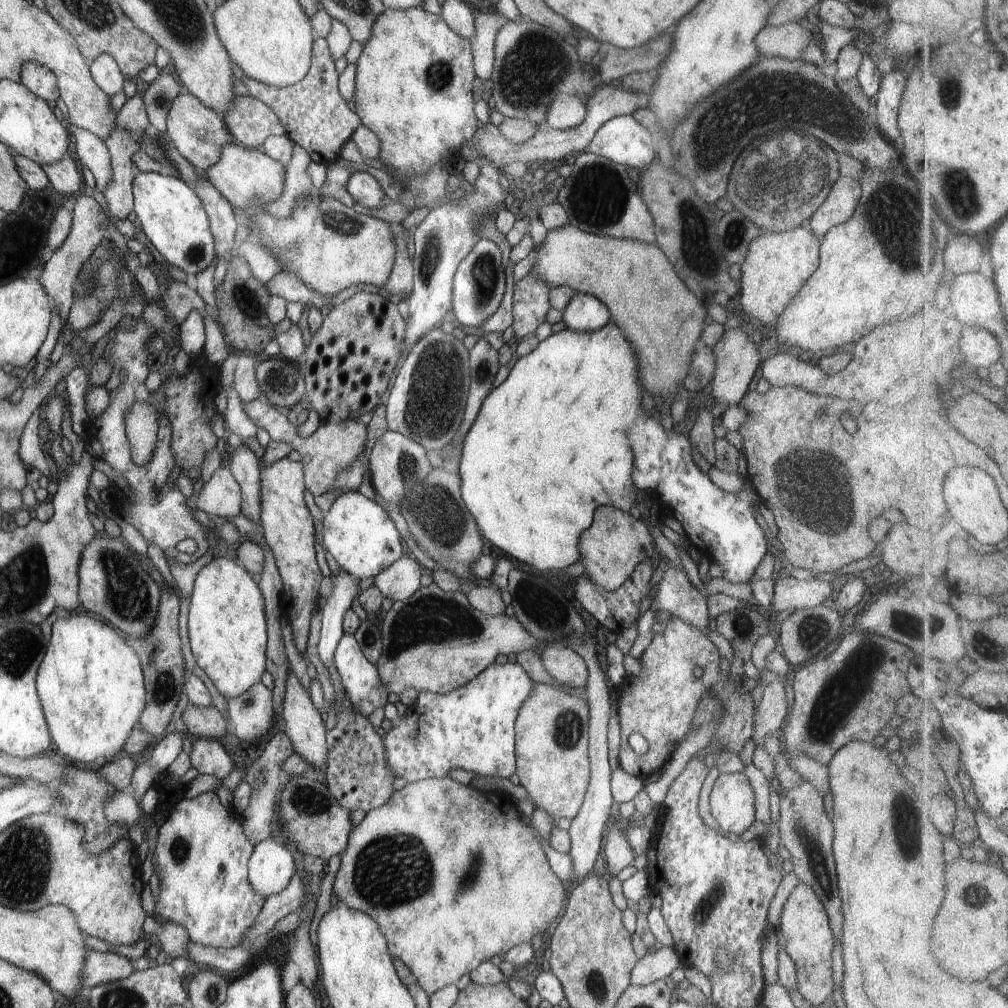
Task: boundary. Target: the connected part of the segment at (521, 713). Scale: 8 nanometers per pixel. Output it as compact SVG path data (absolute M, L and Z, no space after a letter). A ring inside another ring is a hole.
M533 683L514 720L514 753L519 784L538 810L555 818L572 819L584 799L590 768L588 761L588 704L583 696L573 696L558 687Z

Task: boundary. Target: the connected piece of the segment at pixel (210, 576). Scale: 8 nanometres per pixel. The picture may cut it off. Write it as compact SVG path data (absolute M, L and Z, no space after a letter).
M215 557L197 573L190 595L187 632L194 661L221 696L230 699L242 695L260 680L266 669L264 598L258 584L232 557Z

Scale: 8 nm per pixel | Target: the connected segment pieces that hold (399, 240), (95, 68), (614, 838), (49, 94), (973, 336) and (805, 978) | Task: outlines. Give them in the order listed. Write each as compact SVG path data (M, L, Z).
M389 223L392 237L394 238L394 245L396 246L394 263L388 276L387 282L383 288L387 288L389 294L405 295L403 300L408 298L412 291L412 260L407 257L407 249L405 247L406 231L397 223Z
M100 54L88 62L89 72L95 84L110 98L122 92L125 77L117 63L108 54Z
M619 818L610 819L607 822L607 830L607 840L603 846L604 874L611 878L625 866L631 865L635 856L627 844L623 831L619 829Z
M33 61L23 63L19 82L49 104L53 104L58 97L56 76L45 65Z
M967 326L962 336L961 350L968 364L975 368L991 368L1002 359L1002 344L995 334L979 326Z
M799 882L791 889L791 894L785 899L780 912L779 926L786 941L785 950L794 962L796 990L813 1007L826 1003L830 1000L831 991L834 989L831 979L834 934L821 901L808 884Z

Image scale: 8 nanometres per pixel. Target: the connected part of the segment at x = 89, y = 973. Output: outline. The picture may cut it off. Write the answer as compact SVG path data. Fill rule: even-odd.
M88 950L80 986L83 991L87 991L107 981L127 978L133 971L131 961L125 957L112 952L100 953Z

